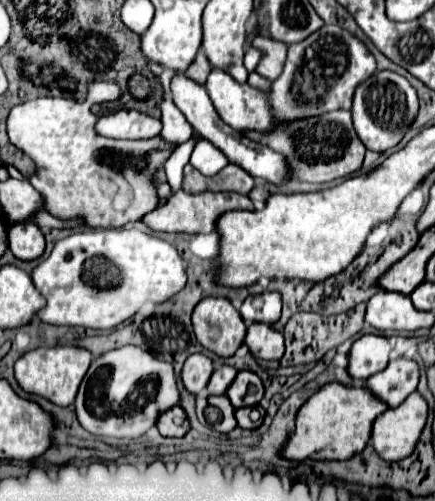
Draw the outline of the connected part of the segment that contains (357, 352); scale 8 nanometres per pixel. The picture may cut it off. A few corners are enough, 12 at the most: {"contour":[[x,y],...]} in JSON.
{"contour":[[362,336],[348,354],[348,372],[366,380],[390,360],[386,336]]}

